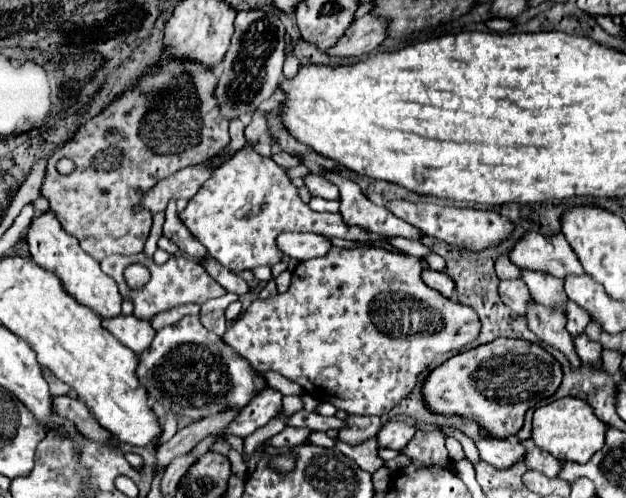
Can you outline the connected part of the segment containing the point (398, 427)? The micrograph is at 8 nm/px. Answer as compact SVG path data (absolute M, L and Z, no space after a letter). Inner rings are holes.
M387 422L379 434L377 434L377 444L379 448L391 448L391 450L403 450L405 444L409 444L409 440L415 434L415 426L407 424L407 422Z

